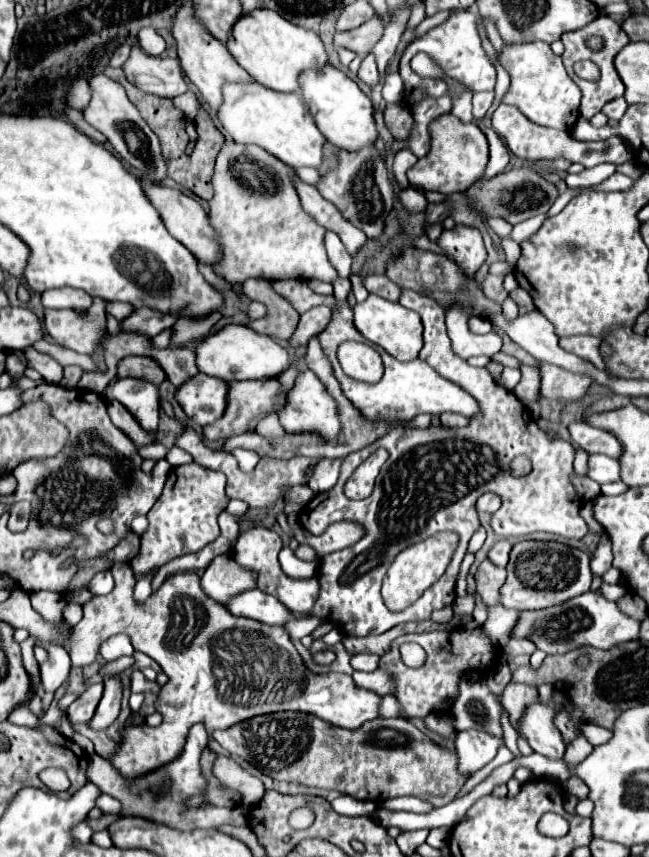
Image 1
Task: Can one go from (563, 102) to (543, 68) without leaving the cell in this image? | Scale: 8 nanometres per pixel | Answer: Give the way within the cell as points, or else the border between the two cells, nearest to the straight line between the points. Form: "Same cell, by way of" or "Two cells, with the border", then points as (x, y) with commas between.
Same cell, by way of (558, 84)

